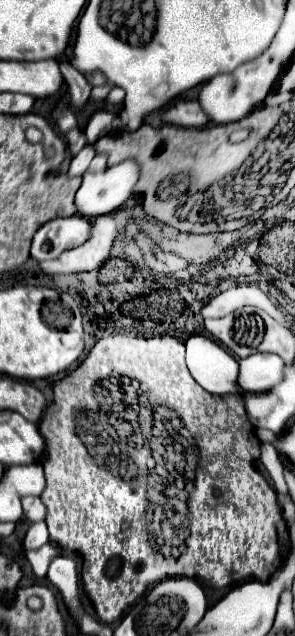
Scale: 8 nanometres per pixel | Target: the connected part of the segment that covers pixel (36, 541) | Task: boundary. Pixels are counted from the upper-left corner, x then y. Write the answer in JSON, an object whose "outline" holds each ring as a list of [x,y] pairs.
{"outline":[[[33,522],[25,534],[23,548],[25,548],[25,550],[37,550],[37,548],[41,548],[41,546],[47,544],[47,542],[49,542],[47,524],[45,524],[45,522]]]}

